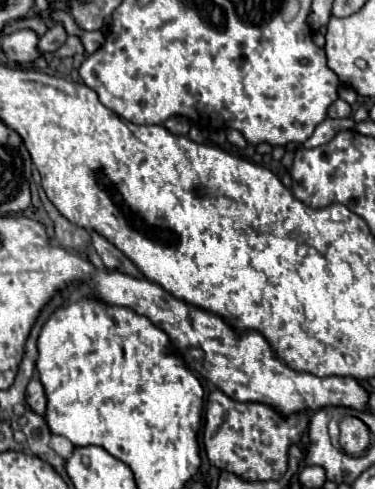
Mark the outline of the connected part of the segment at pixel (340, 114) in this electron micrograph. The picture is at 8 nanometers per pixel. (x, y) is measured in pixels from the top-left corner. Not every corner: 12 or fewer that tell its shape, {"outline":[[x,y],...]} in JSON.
{"outline":[[343,99],[329,107],[331,119],[351,117],[351,107]]}

